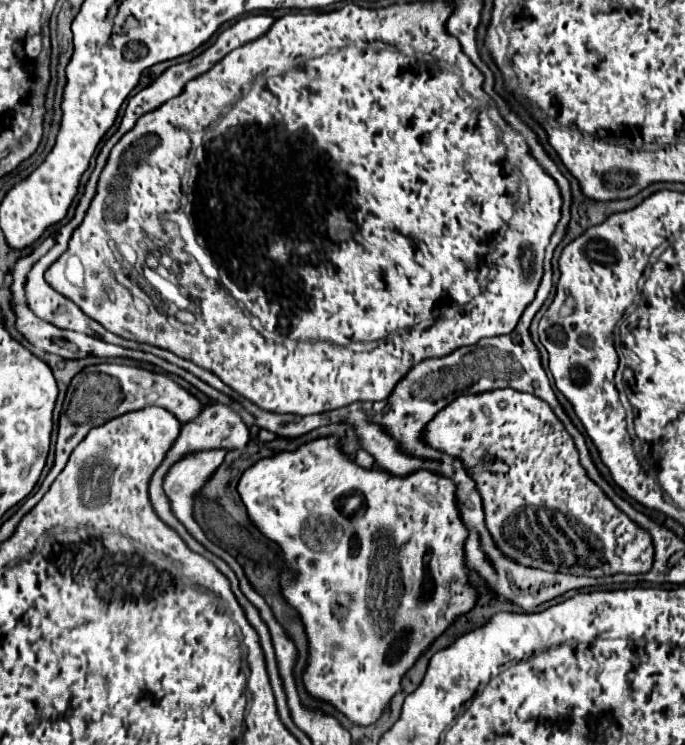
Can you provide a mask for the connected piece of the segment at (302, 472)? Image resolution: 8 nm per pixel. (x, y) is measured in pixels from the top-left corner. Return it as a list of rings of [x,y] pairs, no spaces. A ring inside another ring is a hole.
[[[327,436],[327,438],[311,440],[293,452],[277,452],[269,458],[259,460],[257,464],[253,464],[251,468],[247,468],[241,474],[239,484],[237,484],[237,492],[239,492],[245,508],[247,508],[247,516],[251,520],[251,524],[255,524],[255,528],[265,538],[269,538],[271,542],[275,542],[281,548],[281,554],[283,554],[285,566],[287,566],[287,578],[281,578],[281,574],[279,574],[281,596],[299,614],[299,618],[305,626],[307,642],[309,642],[309,658],[307,658],[307,666],[305,666],[303,676],[301,676],[307,694],[313,696],[315,700],[321,700],[321,702],[335,706],[341,714],[345,714],[353,724],[357,724],[361,728],[375,724],[381,718],[381,714],[389,708],[391,698],[401,688],[403,676],[413,668],[417,658],[459,616],[471,612],[471,608],[477,602],[477,590],[471,586],[469,574],[465,568],[465,542],[467,542],[469,532],[467,532],[467,526],[463,524],[461,512],[457,508],[455,482],[451,478],[433,474],[429,470],[417,470],[409,476],[395,476],[395,474],[391,474],[383,468],[377,468],[377,466],[363,468],[355,460],[351,460],[349,456],[343,454],[339,436]],[[311,540],[335,540],[335,548],[331,548],[329,552],[311,550]]]

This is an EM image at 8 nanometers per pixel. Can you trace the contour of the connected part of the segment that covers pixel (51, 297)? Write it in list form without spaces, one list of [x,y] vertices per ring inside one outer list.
[[[87,190],[87,194],[81,198],[81,202],[79,202],[79,206],[77,206],[77,212],[75,212],[75,218],[71,220],[71,222],[67,222],[63,228],[59,228],[57,230],[57,242],[55,242],[55,248],[51,248],[51,252],[47,252],[47,256],[43,256],[43,260],[39,260],[39,264],[35,264],[35,268],[31,268],[31,272],[29,272],[29,280],[27,280],[27,300],[29,300],[29,308],[39,316],[39,318],[43,318],[43,320],[51,320],[51,324],[59,324],[59,328],[71,328],[71,330],[75,330],[75,332],[83,332],[83,334],[91,334],[91,336],[99,336],[101,340],[107,340],[107,342],[111,342],[111,344],[117,344],[117,346],[125,346],[125,348],[133,348],[133,350],[143,350],[143,352],[151,352],[151,354],[155,354],[155,356],[161,356],[161,358],[165,358],[167,362],[173,362],[173,364],[177,364],[177,366],[181,366],[181,368],[185,368],[185,370],[189,370],[191,374],[195,374],[195,376],[199,376],[203,382],[207,382],[209,386],[213,386],[213,388],[217,388],[217,390],[221,390],[221,392],[225,392],[225,394],[229,394],[231,398],[233,398],[233,388],[227,388],[227,384],[223,384],[223,380],[219,380],[219,376],[215,376],[213,372],[207,372],[205,368],[199,368],[197,364],[193,364],[193,362],[189,362],[189,360],[183,360],[183,358],[179,358],[179,356],[175,356],[173,352],[167,352],[167,350],[163,350],[163,348],[157,348],[157,346],[151,346],[151,344],[141,344],[141,342],[133,342],[133,340],[125,340],[125,338],[121,338],[121,336],[117,336],[117,334],[113,334],[113,332],[109,332],[109,330],[105,330],[101,324],[97,324],[93,318],[89,318],[77,304],[73,304],[69,298],[65,298],[63,294],[59,294],[59,292],[55,292],[49,284],[47,284],[47,280],[43,278],[43,274],[45,274],[45,270],[67,250],[67,242],[69,242],[69,238],[71,238],[71,234],[73,234],[73,230],[81,224],[81,220],[83,220],[83,214],[85,214],[85,208],[89,206],[89,202],[91,202],[91,198],[95,196],[95,190]]]

